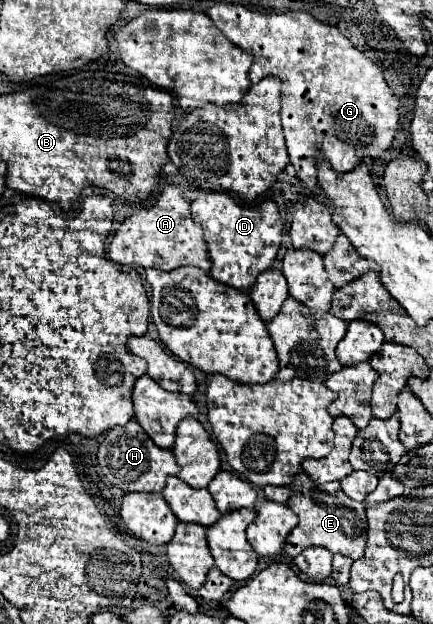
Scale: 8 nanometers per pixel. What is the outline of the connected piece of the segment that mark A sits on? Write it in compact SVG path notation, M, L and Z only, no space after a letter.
M167 186L151 206L145 206L135 216L129 216L113 242L109 244L109 260L119 266L129 268L157 268L163 272L181 268L181 266L197 266L205 272L211 268L211 258L207 252L205 238L201 234L201 226L197 226L189 212L189 202L181 196L177 186Z

